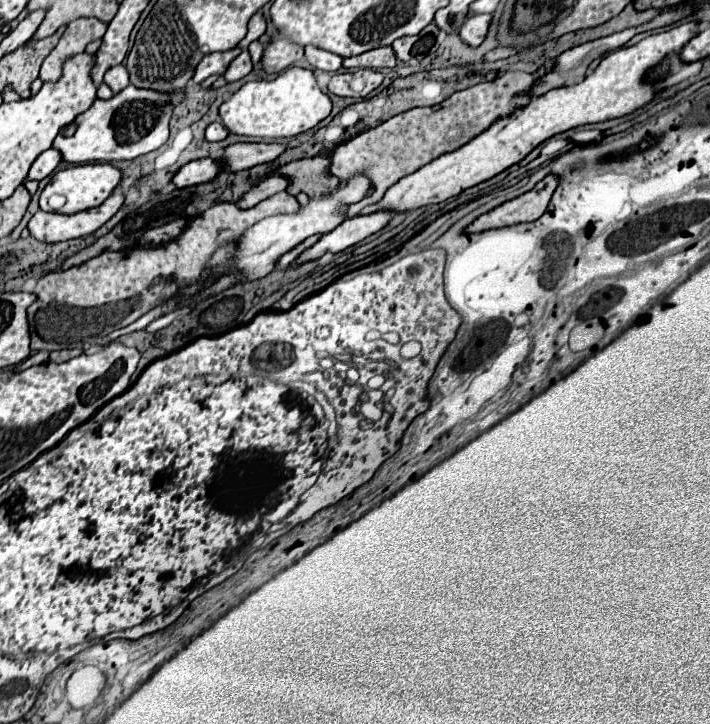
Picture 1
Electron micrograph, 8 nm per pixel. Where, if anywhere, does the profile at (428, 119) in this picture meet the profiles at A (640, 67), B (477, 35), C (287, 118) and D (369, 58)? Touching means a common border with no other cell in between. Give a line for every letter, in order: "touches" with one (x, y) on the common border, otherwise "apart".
A: touches (443, 154)
B: apart
C: apart
D: apart

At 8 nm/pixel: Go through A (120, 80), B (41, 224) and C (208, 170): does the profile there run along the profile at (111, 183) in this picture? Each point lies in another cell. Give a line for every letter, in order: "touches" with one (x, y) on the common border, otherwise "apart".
A: apart
B: touches (84, 209)
C: apart

